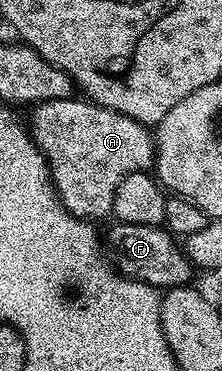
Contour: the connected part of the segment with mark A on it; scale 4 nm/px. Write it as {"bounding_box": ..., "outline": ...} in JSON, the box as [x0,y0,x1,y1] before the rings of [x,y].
{"bounding_box":[27,97,155,219],"outline":[[[64,97],[58,101],[45,101],[42,105],[36,106],[32,110],[33,122],[28,122],[27,128],[33,134],[33,141],[41,148],[41,153],[45,156],[45,162],[49,165],[49,177],[53,181],[54,187],[57,188],[57,198],[63,203],[63,207],[71,215],[80,217],[82,219],[94,219],[93,217],[109,217],[113,212],[113,200],[115,199],[115,191],[119,187],[119,183],[127,175],[132,173],[144,173],[152,170],[155,165],[155,137],[151,132],[150,126],[141,125],[135,119],[131,119],[127,115],[119,115],[115,111],[111,111],[102,105],[94,105],[88,99],[80,99],[77,101],[73,97]]]}

